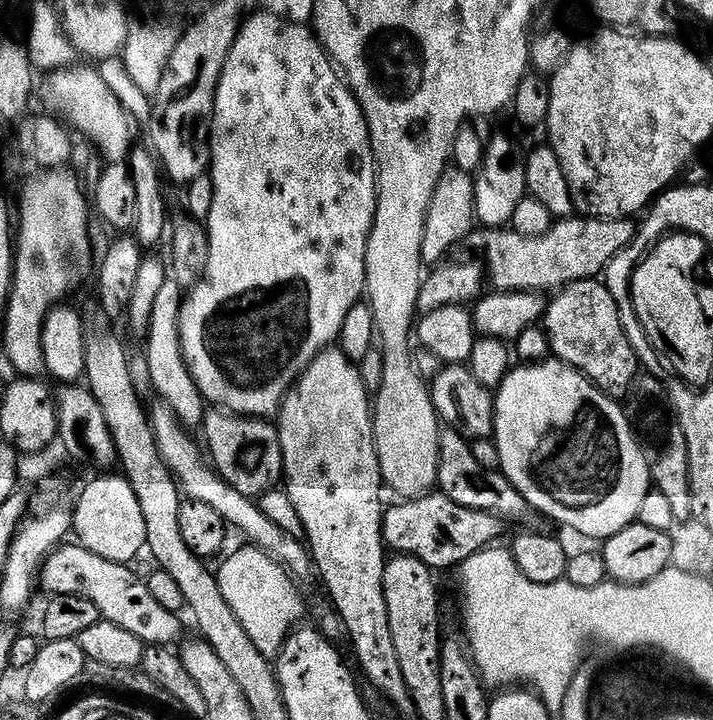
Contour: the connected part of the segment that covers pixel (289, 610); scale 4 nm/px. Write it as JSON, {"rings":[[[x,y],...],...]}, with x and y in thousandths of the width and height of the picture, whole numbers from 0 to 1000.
{"rings":[[[344,760],[328,763],[310,781],[309,790],[302,790],[300,799],[311,819],[311,831],[317,831],[317,842],[328,847],[334,864],[339,864],[339,875],[351,881],[351,892],[362,897],[369,911],[381,914],[397,897],[407,874],[422,860],[426,833],[415,818],[417,807],[397,783],[366,761]]]}

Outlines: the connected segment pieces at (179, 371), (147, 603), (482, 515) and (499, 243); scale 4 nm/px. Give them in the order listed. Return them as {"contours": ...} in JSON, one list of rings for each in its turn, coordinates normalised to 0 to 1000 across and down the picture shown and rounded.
{"contours":[[[[231,386],[227,397],[222,397],[222,410],[216,414],[216,431],[210,431],[210,447],[205,463],[208,479],[202,483],[202,506],[208,510],[208,528],[213,532],[215,542],[224,549],[220,551],[247,576],[247,582],[254,589],[268,592],[268,589],[279,590],[285,585],[289,557],[261,508],[257,492],[252,490],[250,442],[254,415],[255,401],[247,389]]],[[[111,753],[86,754],[62,774],[53,796],[53,811],[73,828],[87,825],[109,825],[115,831],[126,831],[139,847],[144,860],[160,864],[160,869],[171,869],[171,875],[182,875],[203,896],[240,896],[240,889],[251,890],[252,856],[233,847],[210,826],[206,810],[184,794],[180,783],[167,783],[154,775],[143,775],[143,769],[132,769],[132,764],[121,764]]],[[[602,681],[586,690],[569,692],[557,696],[558,700],[547,700],[537,717],[537,747],[540,757],[555,767],[569,767],[589,779],[597,781],[602,789],[616,792],[616,789],[638,790],[659,769],[665,769],[673,761],[686,760],[701,744],[701,738],[710,732],[708,724],[693,713],[682,708],[659,708],[659,703],[645,703],[626,686],[616,681]]],[[[804,297],[776,304],[766,325],[748,328],[701,314],[668,314],[656,324],[654,339],[669,350],[666,354],[676,363],[683,393],[690,393],[691,401],[769,408],[806,389],[840,385],[850,364],[889,331],[892,314],[893,307],[878,300]]]]}

